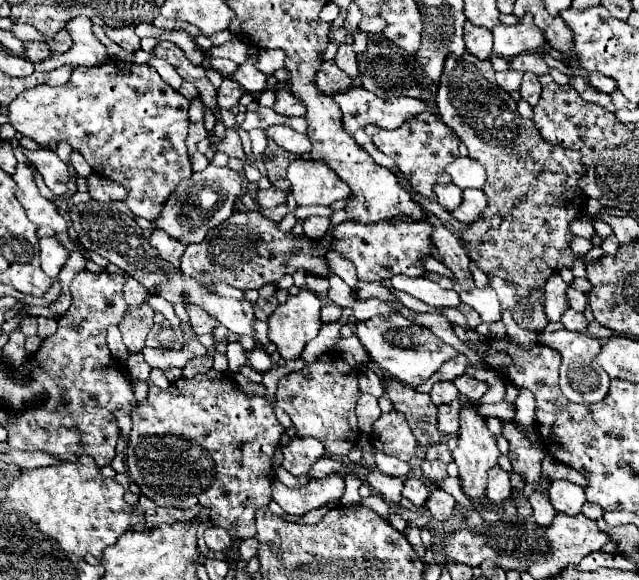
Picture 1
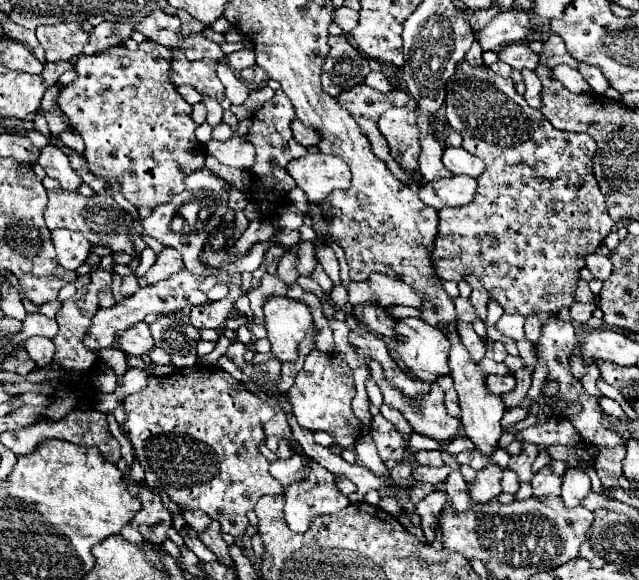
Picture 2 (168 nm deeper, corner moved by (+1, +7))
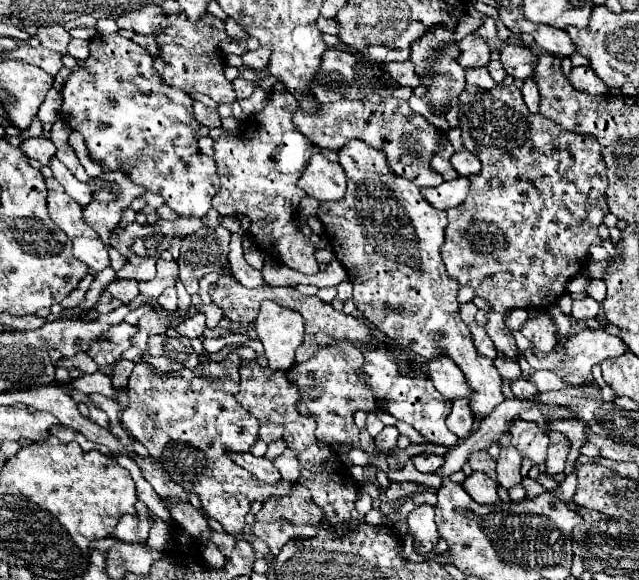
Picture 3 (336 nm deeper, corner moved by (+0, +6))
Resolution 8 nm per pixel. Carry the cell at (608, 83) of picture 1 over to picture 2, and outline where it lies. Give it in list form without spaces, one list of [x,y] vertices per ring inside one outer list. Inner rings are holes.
[[[581,64],[581,66],[579,66],[579,72],[581,72],[583,78],[587,80],[587,84],[593,88],[593,92],[597,92],[597,94],[605,94],[605,90],[609,88],[609,82],[607,82],[607,78],[603,76],[603,72],[601,72],[599,66]]]

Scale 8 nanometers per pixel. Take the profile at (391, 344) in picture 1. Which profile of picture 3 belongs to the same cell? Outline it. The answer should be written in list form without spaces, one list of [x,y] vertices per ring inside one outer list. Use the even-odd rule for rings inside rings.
[[[446,355],[432,359],[426,367],[428,367],[428,377],[444,397],[448,399],[472,397],[472,389],[468,389],[468,381],[464,381],[464,373]]]

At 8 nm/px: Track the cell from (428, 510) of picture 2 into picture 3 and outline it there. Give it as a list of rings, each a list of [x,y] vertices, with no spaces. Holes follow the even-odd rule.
[[[420,505],[408,515],[408,533],[414,541],[414,551],[418,555],[428,555],[440,541],[438,529],[434,523],[434,507]]]

